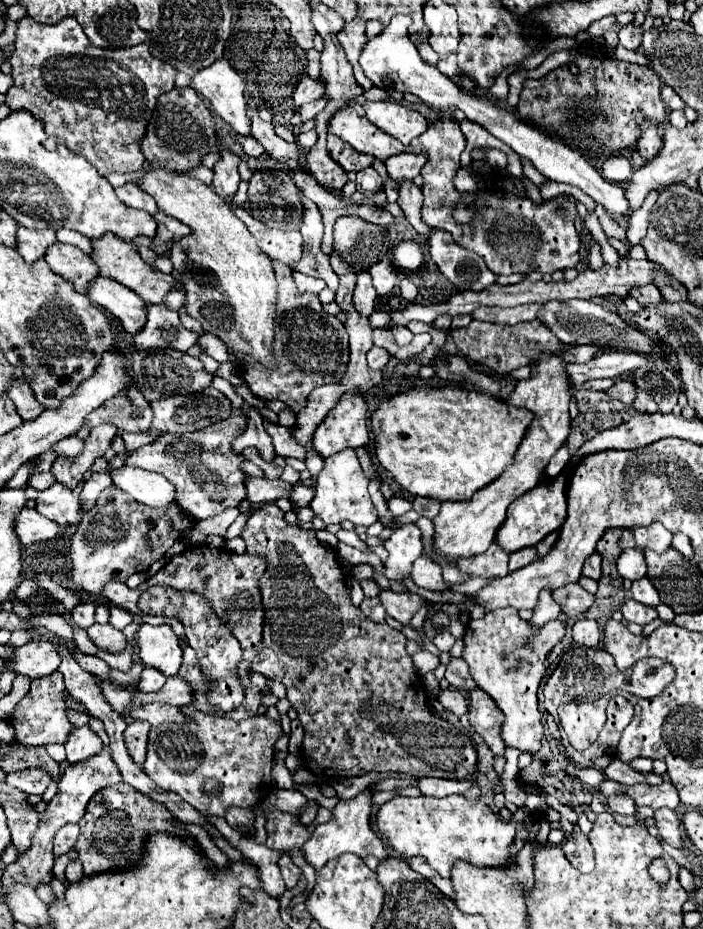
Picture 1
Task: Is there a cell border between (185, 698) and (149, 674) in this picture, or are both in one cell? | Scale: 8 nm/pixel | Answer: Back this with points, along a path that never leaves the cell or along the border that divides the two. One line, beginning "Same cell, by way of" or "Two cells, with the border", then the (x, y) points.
Two cells, with the border (137, 690), (145, 693), (157, 692), (166, 683), (167, 677)

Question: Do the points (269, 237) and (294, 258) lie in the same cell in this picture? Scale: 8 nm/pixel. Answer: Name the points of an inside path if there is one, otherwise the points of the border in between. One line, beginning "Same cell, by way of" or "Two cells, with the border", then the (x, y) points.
Same cell, by way of (284, 244)

